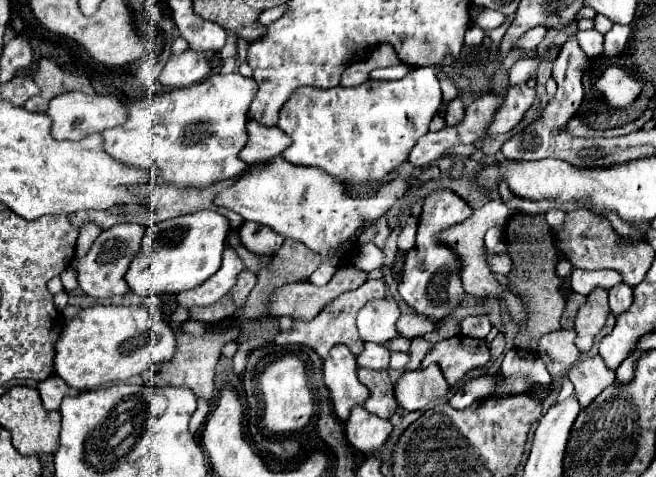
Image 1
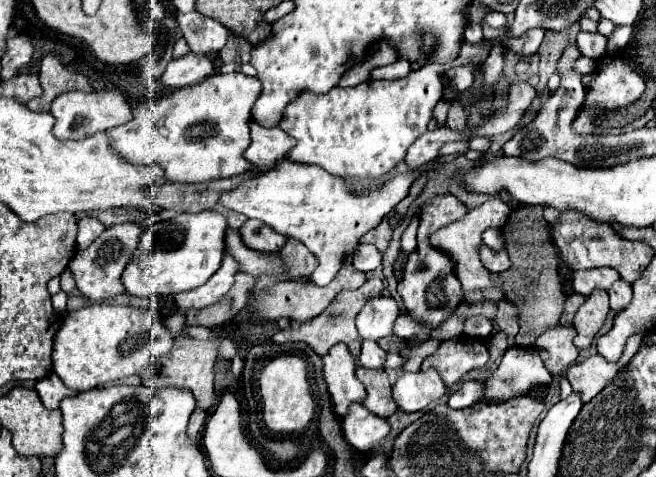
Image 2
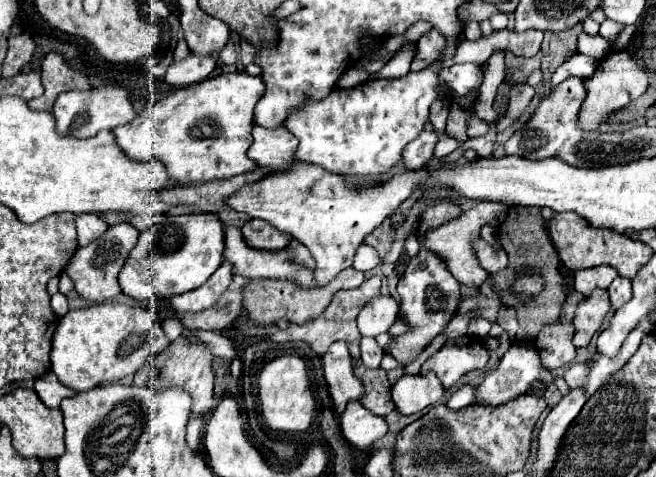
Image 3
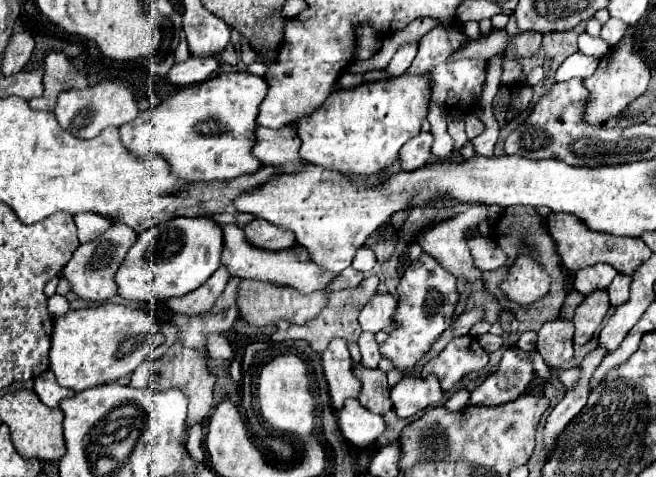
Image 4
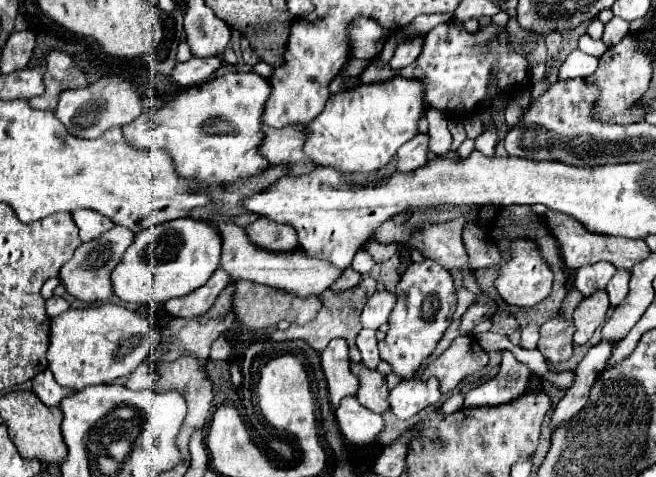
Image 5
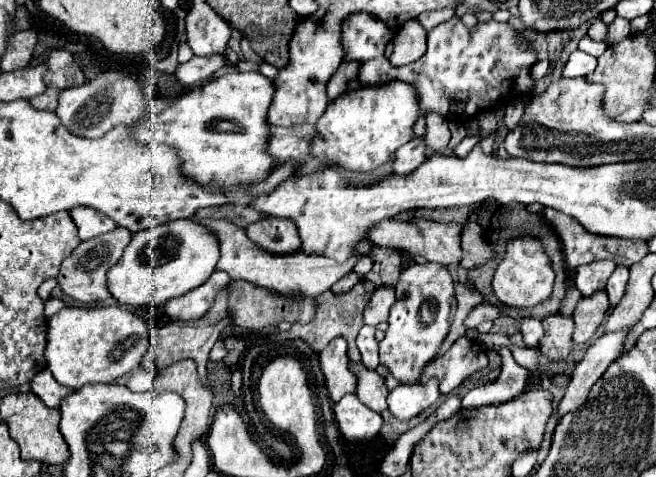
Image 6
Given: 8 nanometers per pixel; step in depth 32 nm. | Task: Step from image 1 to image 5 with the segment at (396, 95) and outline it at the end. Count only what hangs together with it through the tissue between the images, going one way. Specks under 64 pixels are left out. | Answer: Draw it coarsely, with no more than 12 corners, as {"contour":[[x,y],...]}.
{"contour":[[420,80],[332,94],[304,154],[376,172],[418,134]]}

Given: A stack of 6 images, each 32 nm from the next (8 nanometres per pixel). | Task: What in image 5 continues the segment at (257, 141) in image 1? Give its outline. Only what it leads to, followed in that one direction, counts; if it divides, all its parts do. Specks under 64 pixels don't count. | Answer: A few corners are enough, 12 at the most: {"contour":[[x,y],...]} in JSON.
{"contour":[[264,128],[258,152],[300,174],[316,166],[302,154],[304,128]]}

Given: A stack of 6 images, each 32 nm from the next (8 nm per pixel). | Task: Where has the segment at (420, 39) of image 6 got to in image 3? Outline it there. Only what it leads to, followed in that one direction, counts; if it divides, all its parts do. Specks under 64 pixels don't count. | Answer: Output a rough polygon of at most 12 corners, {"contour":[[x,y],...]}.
{"contour":[[400,48],[376,72],[378,78],[402,78],[410,72],[412,48]]}

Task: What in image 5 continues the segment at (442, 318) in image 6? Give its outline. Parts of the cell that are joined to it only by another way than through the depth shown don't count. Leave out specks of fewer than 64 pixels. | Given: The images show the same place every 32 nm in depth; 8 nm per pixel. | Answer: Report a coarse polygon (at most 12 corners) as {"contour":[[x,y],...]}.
{"contour":[[434,260],[408,266],[378,344],[412,378],[450,326],[454,278]]}

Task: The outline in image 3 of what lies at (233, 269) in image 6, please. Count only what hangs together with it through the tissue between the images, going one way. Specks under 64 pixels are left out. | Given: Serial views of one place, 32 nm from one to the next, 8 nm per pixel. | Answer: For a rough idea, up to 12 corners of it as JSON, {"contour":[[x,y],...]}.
{"contour":[[226,226],[224,258],[252,280],[316,286],[314,272],[292,264],[284,250],[254,250],[240,228]]}

